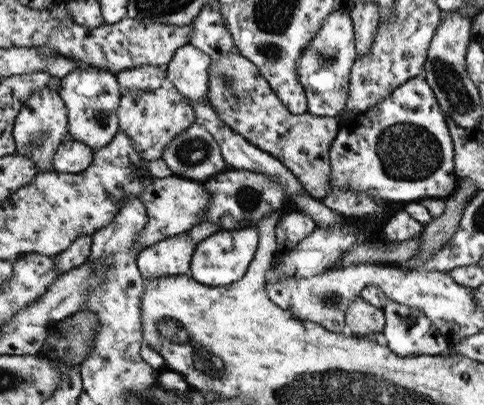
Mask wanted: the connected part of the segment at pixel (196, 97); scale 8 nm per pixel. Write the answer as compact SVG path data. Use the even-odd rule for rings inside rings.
M186 44L178 47L172 59L166 64L168 85L182 93L188 101L196 105L209 105L208 100L208 67L211 57L204 52Z

